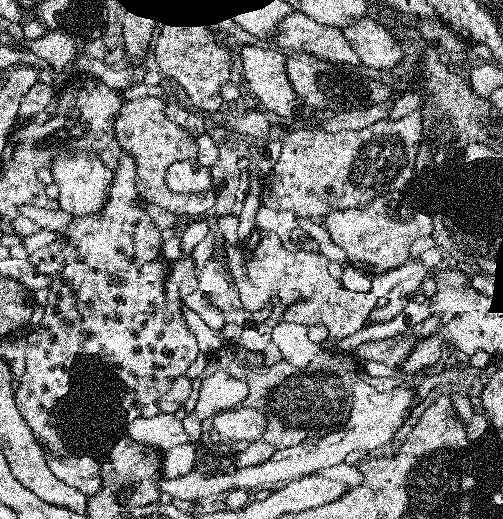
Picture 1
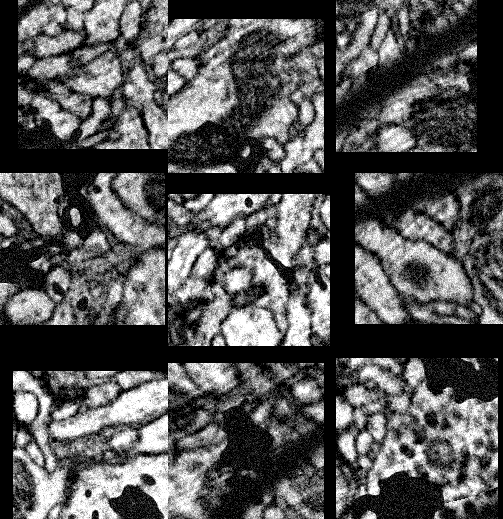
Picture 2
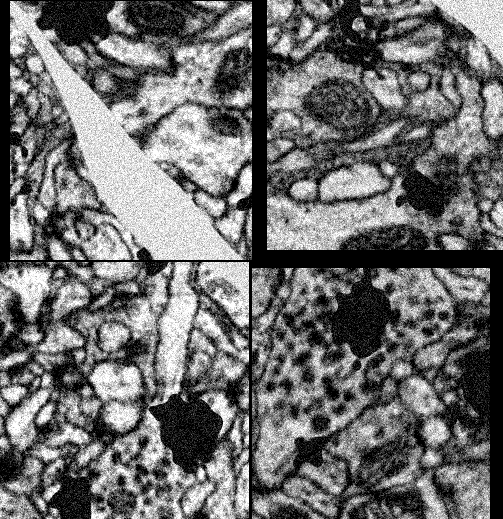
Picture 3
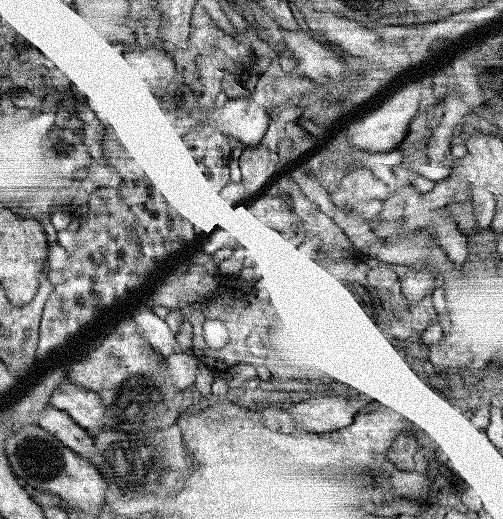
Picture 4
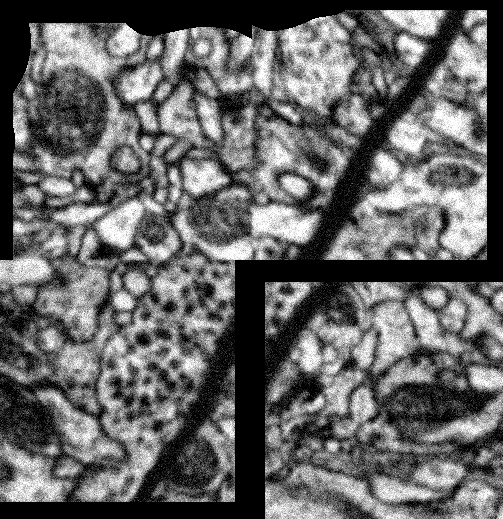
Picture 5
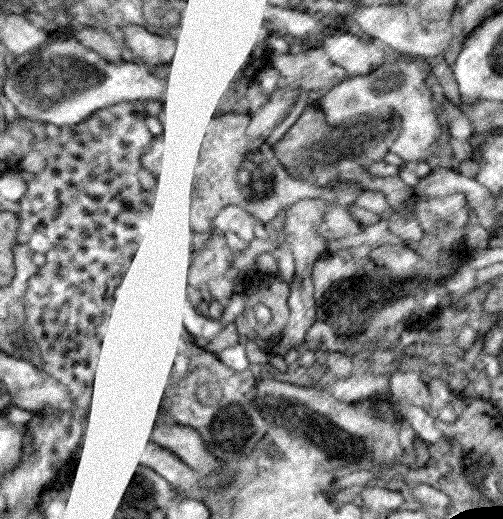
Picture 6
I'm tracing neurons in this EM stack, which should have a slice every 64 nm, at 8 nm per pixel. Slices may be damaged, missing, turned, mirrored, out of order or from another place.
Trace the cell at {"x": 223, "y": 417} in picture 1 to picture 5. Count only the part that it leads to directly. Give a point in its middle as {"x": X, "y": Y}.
{"x": 363, "y": 407}

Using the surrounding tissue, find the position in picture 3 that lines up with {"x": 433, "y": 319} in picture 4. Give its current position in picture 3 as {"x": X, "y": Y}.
{"x": 441, "y": 106}

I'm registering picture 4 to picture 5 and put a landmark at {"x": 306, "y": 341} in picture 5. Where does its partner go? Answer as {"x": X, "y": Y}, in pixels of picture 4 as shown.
{"x": 231, "y": 243}

